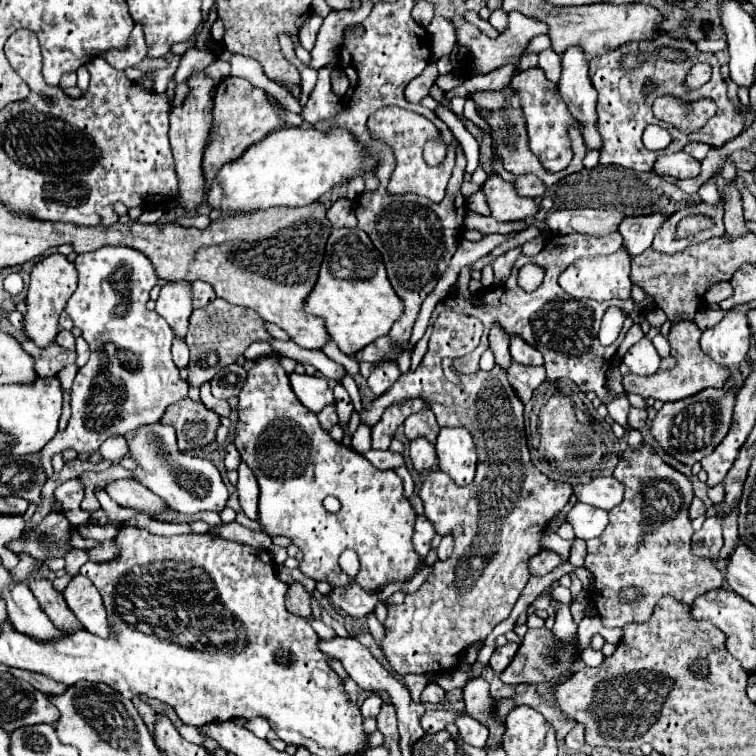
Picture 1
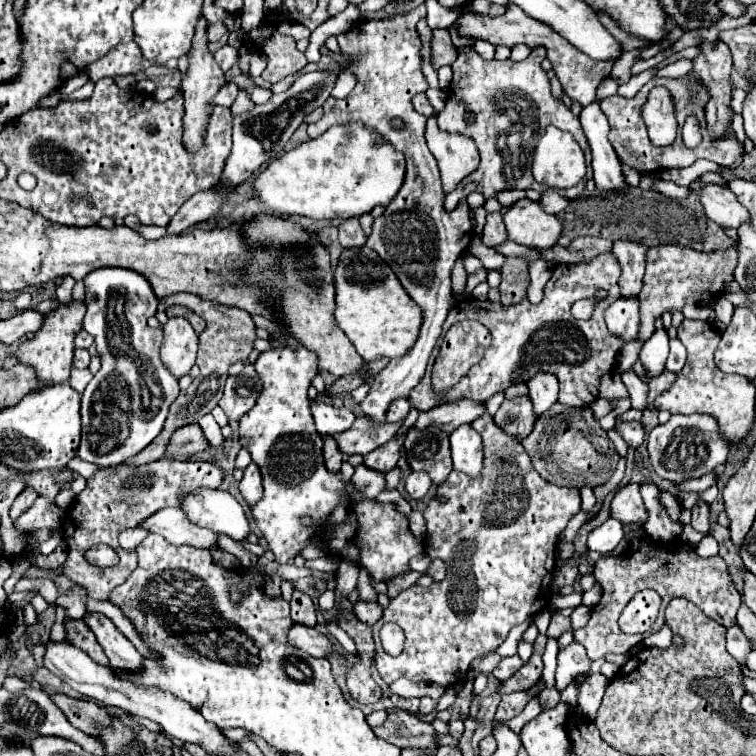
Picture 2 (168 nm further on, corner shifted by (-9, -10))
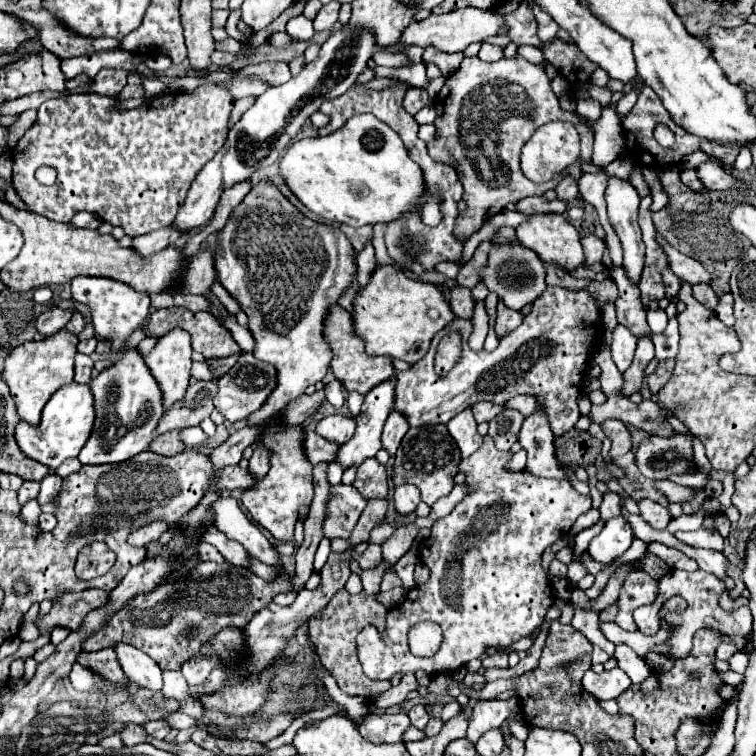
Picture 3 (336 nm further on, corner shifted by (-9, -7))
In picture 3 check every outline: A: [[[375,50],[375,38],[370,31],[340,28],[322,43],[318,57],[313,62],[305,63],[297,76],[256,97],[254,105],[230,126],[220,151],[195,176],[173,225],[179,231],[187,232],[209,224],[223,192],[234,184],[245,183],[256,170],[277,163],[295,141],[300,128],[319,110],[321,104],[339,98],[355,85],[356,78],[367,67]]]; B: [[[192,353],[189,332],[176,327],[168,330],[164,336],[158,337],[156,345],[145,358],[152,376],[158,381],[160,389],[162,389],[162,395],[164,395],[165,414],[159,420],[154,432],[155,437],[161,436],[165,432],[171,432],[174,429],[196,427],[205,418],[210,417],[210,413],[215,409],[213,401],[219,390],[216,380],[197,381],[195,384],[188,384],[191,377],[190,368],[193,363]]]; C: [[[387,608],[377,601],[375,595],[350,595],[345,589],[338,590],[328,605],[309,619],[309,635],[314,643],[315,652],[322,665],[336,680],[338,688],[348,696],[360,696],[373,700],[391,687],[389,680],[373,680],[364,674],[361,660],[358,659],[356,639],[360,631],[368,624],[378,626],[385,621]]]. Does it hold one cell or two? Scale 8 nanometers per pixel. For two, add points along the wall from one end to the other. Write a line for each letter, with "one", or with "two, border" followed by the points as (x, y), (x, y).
A: one
B: two, border (188, 384), (181, 398), (165, 411)
C: one

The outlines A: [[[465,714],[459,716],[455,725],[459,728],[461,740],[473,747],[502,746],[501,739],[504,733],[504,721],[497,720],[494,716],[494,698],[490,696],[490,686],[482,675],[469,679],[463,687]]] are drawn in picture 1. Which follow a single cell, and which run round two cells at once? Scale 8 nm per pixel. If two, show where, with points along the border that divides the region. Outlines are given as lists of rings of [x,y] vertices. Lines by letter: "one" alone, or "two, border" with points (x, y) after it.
A: two, border (465, 714), (476, 718), (488, 729), (486, 745)

